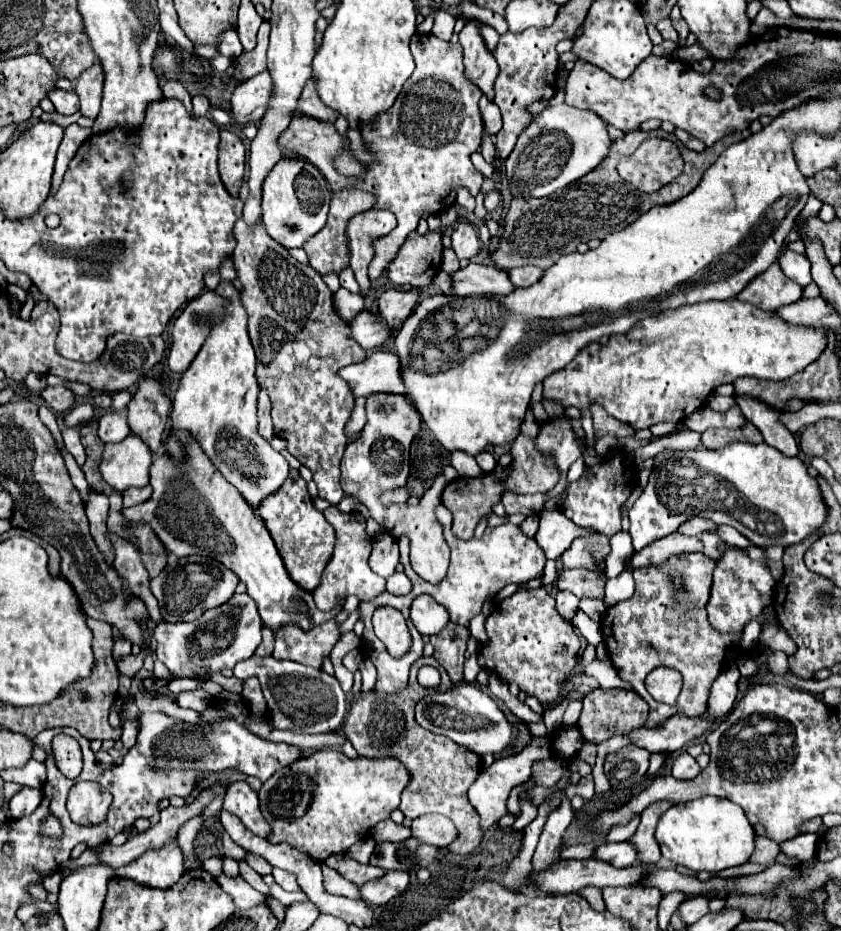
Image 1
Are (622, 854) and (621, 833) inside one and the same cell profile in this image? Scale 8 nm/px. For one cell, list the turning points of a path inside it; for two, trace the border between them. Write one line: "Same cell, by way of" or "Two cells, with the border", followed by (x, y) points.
Two cells, with the border (603, 841), (608, 843), (628, 842)

